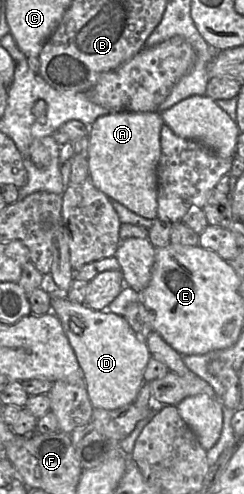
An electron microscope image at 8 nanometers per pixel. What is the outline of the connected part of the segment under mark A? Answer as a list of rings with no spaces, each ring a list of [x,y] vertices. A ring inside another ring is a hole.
[[[117,112],[100,116],[89,134],[89,179],[110,200],[117,201],[146,219],[157,218],[157,168],[161,156],[160,133],[164,125],[159,112]]]

